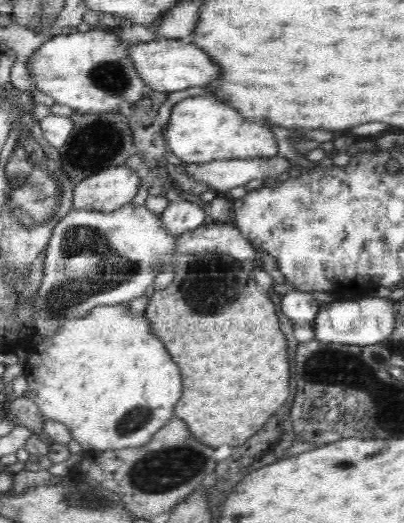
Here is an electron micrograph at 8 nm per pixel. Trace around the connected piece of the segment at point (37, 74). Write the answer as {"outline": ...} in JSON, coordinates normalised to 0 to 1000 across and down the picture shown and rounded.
{"outline":[[[230,55],[220,63],[153,63],[109,78],[64,120],[89,170],[168,201],[181,210],[223,218],[270,218],[295,212],[304,189],[324,201],[354,185],[359,157],[319,109],[314,90],[290,78],[275,59]]]}

